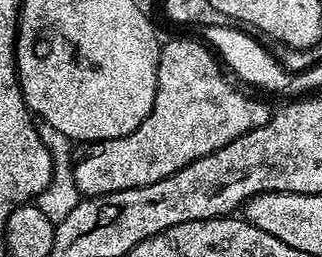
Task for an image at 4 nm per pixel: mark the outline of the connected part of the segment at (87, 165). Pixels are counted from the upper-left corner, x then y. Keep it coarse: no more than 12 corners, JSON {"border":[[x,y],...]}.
{"border":[[203,41],[160,47],[154,104],[73,161],[86,198],[154,184],[269,122]]}

